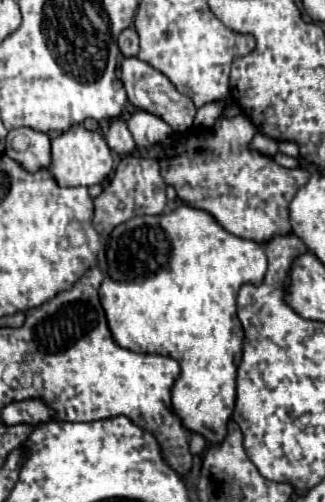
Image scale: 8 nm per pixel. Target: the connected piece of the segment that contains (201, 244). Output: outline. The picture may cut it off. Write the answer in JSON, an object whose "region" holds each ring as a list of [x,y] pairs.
{"region":[[[182,205],[178,207],[174,213],[164,213],[164,215],[142,215],[142,217],[134,217],[122,225],[118,225],[106,239],[102,251],[98,253],[98,267],[100,271],[104,271],[104,281],[100,285],[100,301],[102,307],[106,311],[106,319],[108,319],[108,327],[112,331],[114,341],[130,351],[136,353],[168,353],[172,359],[176,359],[180,363],[180,377],[178,383],[172,387],[172,409],[178,415],[178,419],[182,421],[182,425],[192,431],[192,433],[200,433],[210,445],[218,445],[226,439],[227,425],[232,411],[234,411],[234,399],[236,399],[236,369],[238,369],[238,361],[242,357],[242,341],[244,341],[244,331],[242,325],[236,317],[236,295],[240,291],[242,285],[260,285],[266,273],[266,253],[264,247],[256,241],[246,241],[240,239],[232,233],[228,233],[226,229],[222,229],[212,215],[208,215],[206,211]]]}

